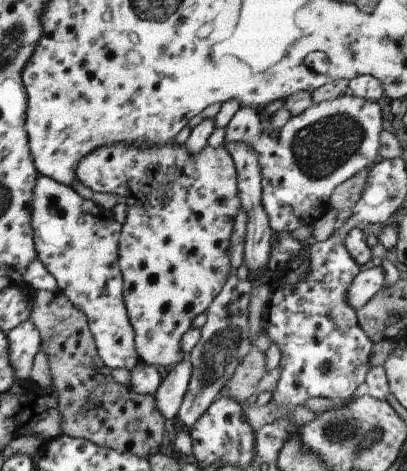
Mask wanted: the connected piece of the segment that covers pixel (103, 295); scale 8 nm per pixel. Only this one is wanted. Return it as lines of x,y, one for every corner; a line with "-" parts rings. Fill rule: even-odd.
39,175
32,196
31,225
37,258
56,280
59,292
86,314
90,332
94,336
103,363
111,369
136,368
142,361
136,350
134,329
124,304
124,280
118,266
118,245
122,226
114,219
113,211
100,208
92,199
83,198
65,184

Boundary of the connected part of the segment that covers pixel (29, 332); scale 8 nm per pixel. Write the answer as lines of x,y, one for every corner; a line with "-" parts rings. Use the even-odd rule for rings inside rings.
28,319
7,332
6,338
10,351
10,364
14,368
16,381
30,380
33,360
42,344
38,328

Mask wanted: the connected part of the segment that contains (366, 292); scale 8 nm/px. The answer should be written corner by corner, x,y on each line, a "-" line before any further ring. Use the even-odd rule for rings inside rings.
382,267
361,270
346,292
346,300
350,308
354,308
355,311
364,308
372,300
374,294
385,286
385,283
386,277

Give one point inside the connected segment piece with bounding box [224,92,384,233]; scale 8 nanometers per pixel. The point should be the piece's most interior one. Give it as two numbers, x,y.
302,163

